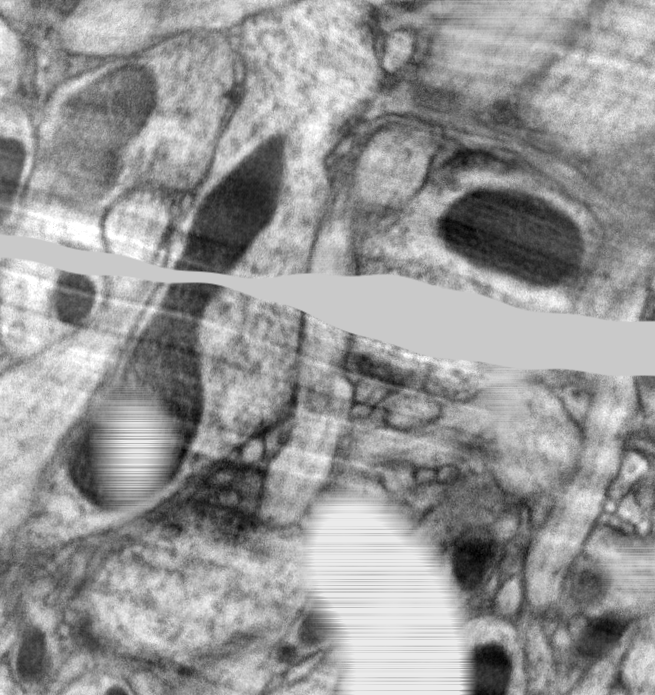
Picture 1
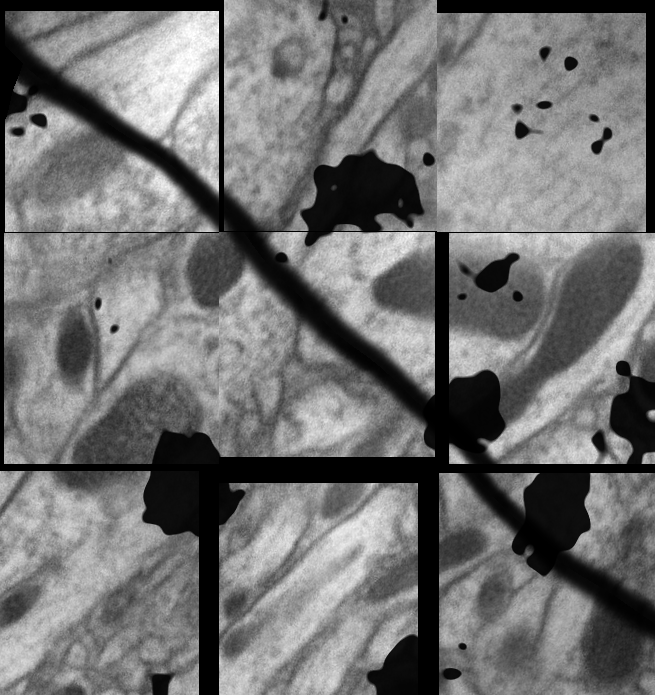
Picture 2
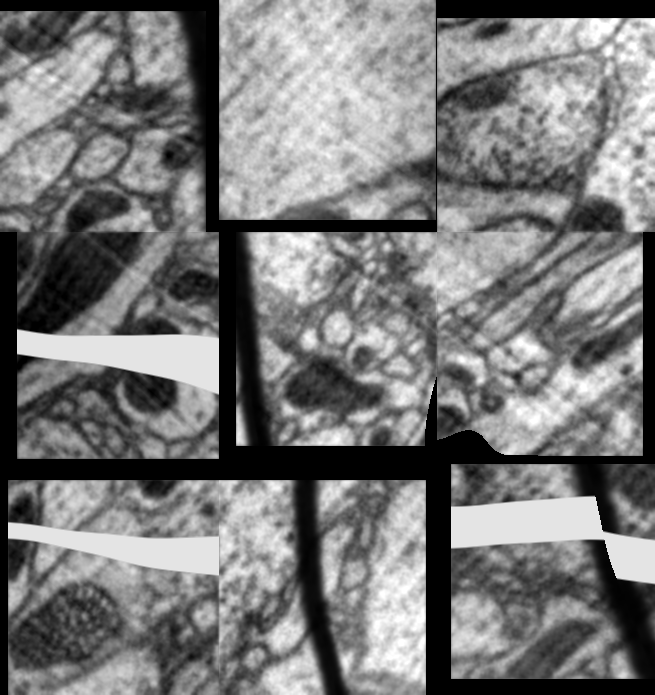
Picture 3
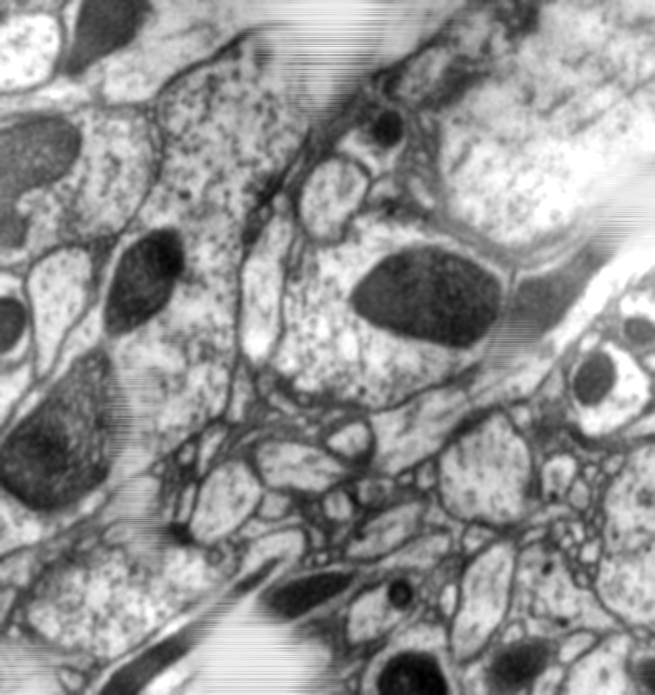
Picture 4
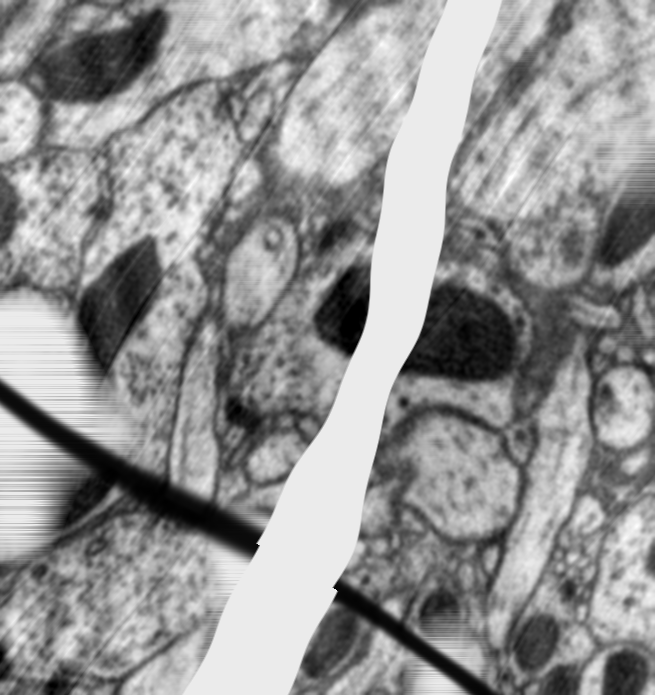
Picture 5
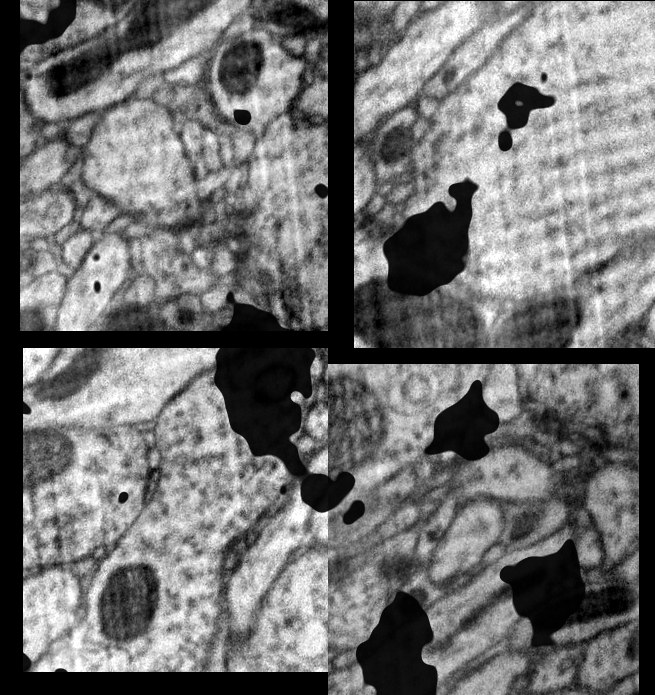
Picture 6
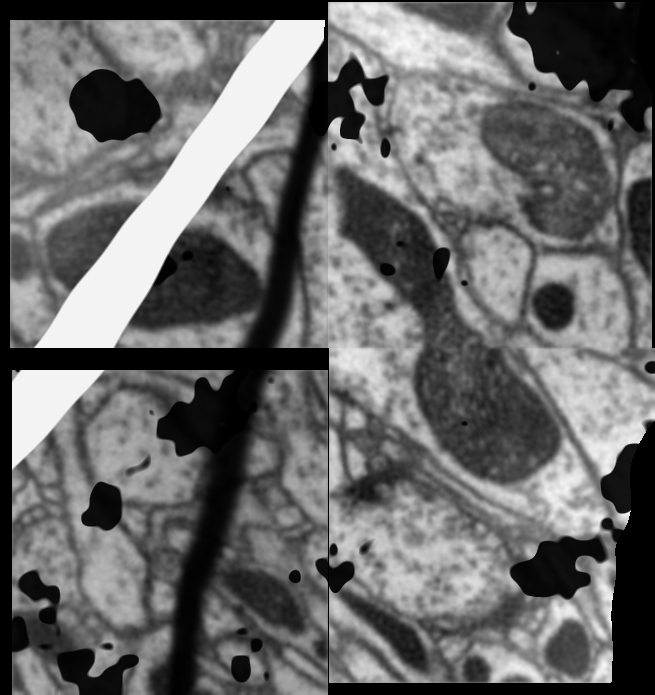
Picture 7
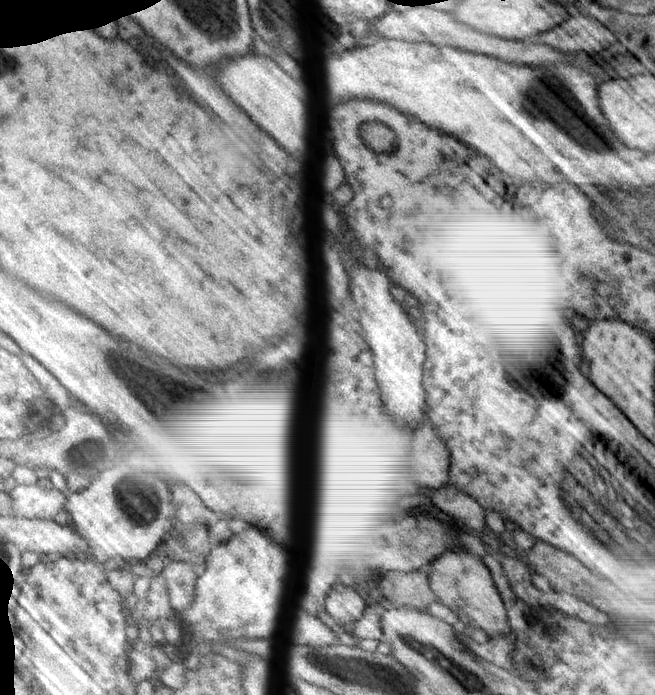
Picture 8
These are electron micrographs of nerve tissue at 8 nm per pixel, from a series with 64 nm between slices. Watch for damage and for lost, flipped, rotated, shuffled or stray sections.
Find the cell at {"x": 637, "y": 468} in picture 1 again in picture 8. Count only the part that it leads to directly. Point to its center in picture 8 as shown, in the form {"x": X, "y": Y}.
{"x": 184, "y": 580}

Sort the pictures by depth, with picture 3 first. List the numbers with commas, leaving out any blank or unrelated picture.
3, 2, 6, 8, 4, 7, 1, 5

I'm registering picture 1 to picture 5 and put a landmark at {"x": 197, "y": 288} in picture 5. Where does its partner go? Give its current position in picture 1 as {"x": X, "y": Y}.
{"x": 324, "y": 192}

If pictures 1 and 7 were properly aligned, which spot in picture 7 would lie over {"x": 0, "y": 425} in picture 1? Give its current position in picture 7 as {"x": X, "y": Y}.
{"x": 628, "y": 414}

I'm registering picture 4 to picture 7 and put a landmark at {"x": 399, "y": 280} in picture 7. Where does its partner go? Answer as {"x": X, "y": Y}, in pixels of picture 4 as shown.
{"x": 147, "y": 307}

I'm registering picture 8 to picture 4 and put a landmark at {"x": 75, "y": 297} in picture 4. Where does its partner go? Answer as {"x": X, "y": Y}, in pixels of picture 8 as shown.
{"x": 605, "y": 365}

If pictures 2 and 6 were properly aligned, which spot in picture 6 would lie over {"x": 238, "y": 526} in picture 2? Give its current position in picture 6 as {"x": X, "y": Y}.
{"x": 427, "y": 530}

